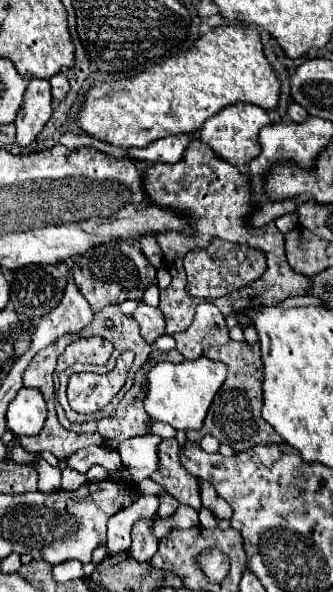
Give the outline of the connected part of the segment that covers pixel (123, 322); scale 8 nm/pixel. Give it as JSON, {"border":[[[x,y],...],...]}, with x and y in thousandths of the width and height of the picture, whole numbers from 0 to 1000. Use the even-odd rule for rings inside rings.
{"border":[[[321,517],[309,520],[285,537],[279,547],[261,551],[243,568],[303,568],[339,578],[345,591],[339,601],[357,601],[375,591],[399,591],[405,595],[405,628],[429,618],[429,611],[441,611],[453,584],[441,578],[429,578],[423,564],[417,564],[417,551],[393,534],[369,534],[357,527],[357,517]],[[315,541],[339,544],[339,554],[315,551]]]}

